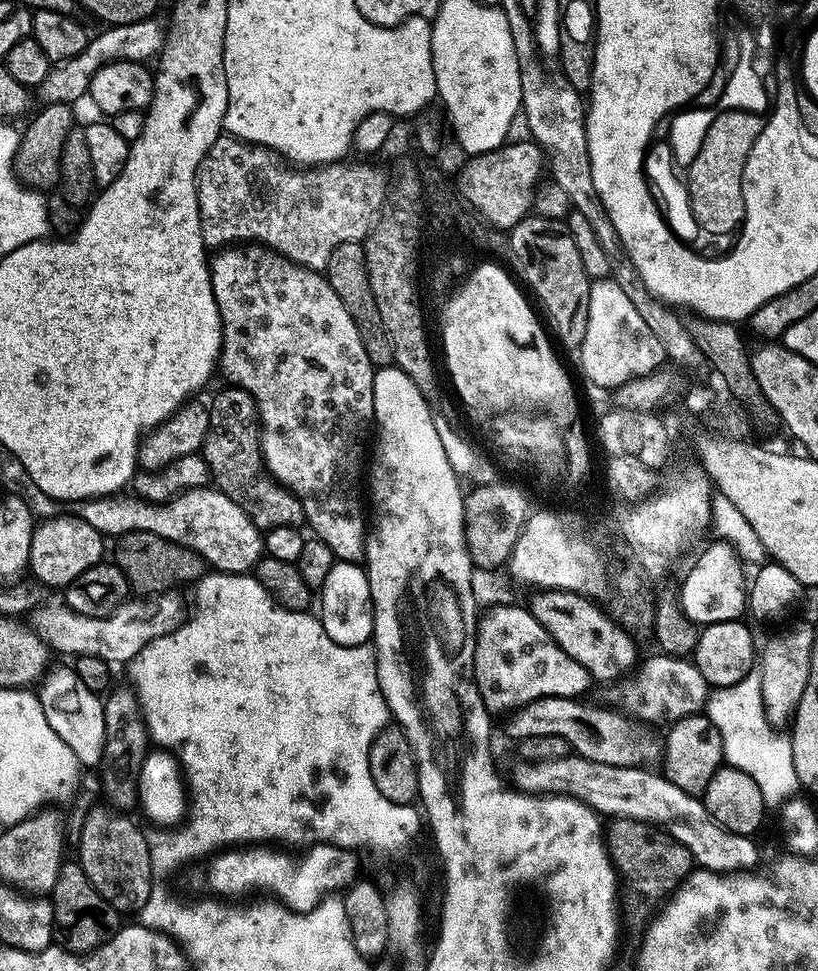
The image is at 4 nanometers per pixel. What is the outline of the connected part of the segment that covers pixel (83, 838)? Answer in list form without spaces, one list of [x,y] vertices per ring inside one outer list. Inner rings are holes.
[[[108,806],[103,807],[90,809],[88,817],[84,820],[84,825],[80,828],[80,856],[78,856],[78,862],[82,866],[86,878],[90,878],[94,890],[98,890],[98,894],[102,894],[102,898],[106,898],[106,902],[110,902],[110,906],[114,906],[117,912],[139,914],[154,891],[154,885],[152,885],[154,873],[150,862],[150,850],[148,849],[145,829],[140,829],[128,817],[131,815],[121,814]]]

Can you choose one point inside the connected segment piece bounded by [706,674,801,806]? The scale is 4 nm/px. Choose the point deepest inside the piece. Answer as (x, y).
(748, 741)

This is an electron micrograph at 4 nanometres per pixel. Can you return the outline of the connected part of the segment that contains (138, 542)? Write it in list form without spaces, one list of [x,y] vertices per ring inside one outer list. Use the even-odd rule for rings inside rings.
[[[134,530],[115,537],[116,556],[114,562],[126,574],[128,587],[133,593],[149,598],[155,592],[168,594],[179,584],[191,585],[205,575],[204,557],[194,550],[182,546],[178,542],[170,542],[170,538],[162,538],[158,534],[150,534],[150,530]]]

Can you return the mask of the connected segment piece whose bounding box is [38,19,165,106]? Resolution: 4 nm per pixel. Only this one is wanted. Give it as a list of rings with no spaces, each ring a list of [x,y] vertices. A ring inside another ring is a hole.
[[[155,19],[144,20],[141,24],[113,24],[105,27],[89,39],[88,44],[78,54],[69,60],[61,60],[46,74],[46,78],[38,85],[41,101],[44,104],[75,105],[75,100],[84,100],[88,95],[88,87],[94,74],[102,67],[115,60],[138,60],[148,62],[159,53],[164,45],[165,29],[156,25]]]

